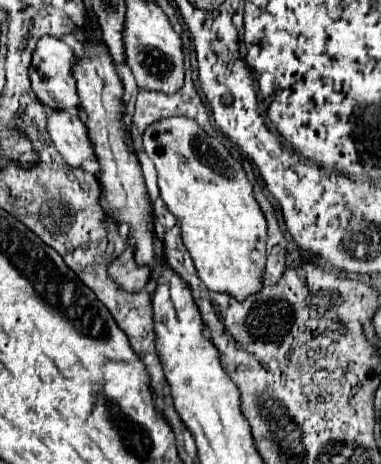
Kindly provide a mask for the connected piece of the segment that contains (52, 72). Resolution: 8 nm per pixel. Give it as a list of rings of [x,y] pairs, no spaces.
[[[44,36],[34,50],[32,56],[32,64],[30,64],[30,80],[32,80],[32,90],[38,98],[38,102],[42,102],[44,106],[52,108],[52,110],[78,110],[80,108],[80,98],[76,92],[76,80],[74,80],[74,66],[78,64],[78,56],[74,54],[74,50],[62,42],[56,40],[52,36]]]

